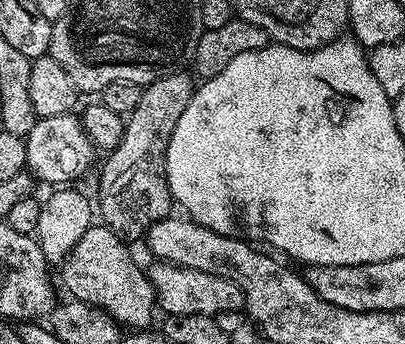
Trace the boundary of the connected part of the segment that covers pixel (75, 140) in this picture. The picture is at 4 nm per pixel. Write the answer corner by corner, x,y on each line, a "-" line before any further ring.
67,112
53,116
41,116
34,122
34,130
23,137
26,148
27,171
37,181
51,186
72,186
79,176
88,172
92,159
98,156
97,149
92,146
92,138
88,134
79,115

